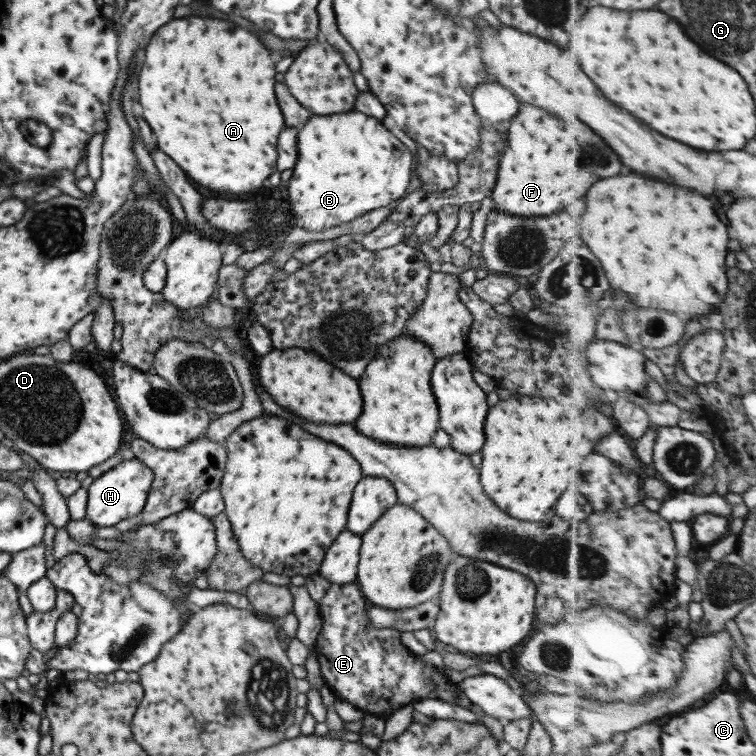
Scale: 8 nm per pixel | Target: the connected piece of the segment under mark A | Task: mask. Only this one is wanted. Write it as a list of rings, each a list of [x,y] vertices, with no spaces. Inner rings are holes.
[[[186,16],[180,19],[169,19],[165,24],[150,36],[144,46],[144,59],[140,66],[137,77],[137,108],[141,118],[149,124],[153,130],[153,140],[157,140],[161,152],[165,152],[179,168],[185,170],[185,174],[195,180],[201,186],[207,186],[207,190],[213,192],[225,192],[225,194],[245,194],[245,192],[255,192],[263,180],[275,170],[275,138],[283,130],[283,116],[277,108],[275,94],[273,94],[273,62],[269,58],[269,52],[259,44],[259,40],[245,32],[243,28],[223,22],[223,20],[213,20],[211,16]]]

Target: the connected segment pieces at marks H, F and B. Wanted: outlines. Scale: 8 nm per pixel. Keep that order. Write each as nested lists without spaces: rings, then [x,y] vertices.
[[[131,456],[92,480],[86,492],[85,519],[96,528],[113,526],[120,520],[137,518],[142,512],[151,488],[152,472],[141,461]]]
[[[519,103],[517,112],[508,120],[505,128],[507,148],[500,156],[496,181],[489,196],[494,208],[498,211],[504,210],[508,215],[549,216],[571,200],[579,202],[595,182],[617,176],[623,168],[617,152],[589,126],[587,130],[567,128],[565,122],[549,116],[547,112],[541,112],[541,108],[535,108],[531,104]]]
[[[355,110],[340,112],[339,114],[310,115],[307,122],[305,122],[305,126],[302,126],[301,130],[297,132],[297,162],[293,166],[293,176],[287,182],[287,190],[289,190],[288,200],[290,203],[289,210],[294,214],[294,218],[291,218],[291,221],[294,222],[294,226],[303,228],[303,230],[321,231],[344,222],[351,222],[357,216],[361,216],[361,214],[365,214],[365,212],[369,212],[370,210],[375,210],[375,208],[379,208],[380,206],[387,206],[389,202],[404,194],[403,191],[407,188],[407,184],[409,184],[409,176],[411,176],[415,163],[415,157],[413,157],[407,147],[389,130],[385,129],[380,120],[372,116]]]

